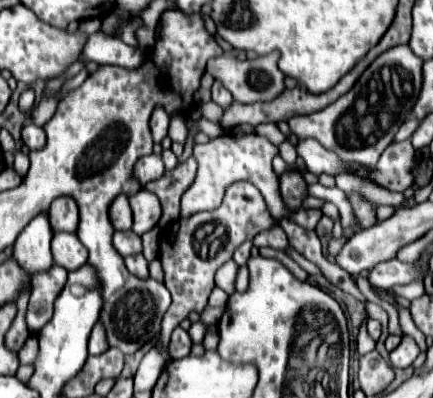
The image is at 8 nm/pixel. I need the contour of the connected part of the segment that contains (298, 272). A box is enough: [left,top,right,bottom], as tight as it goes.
[260,249,308,281]

